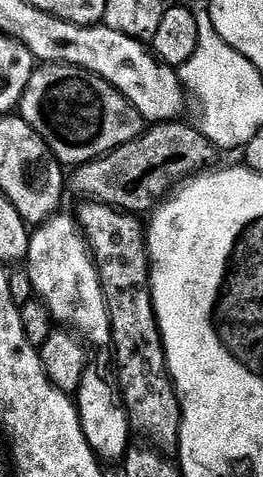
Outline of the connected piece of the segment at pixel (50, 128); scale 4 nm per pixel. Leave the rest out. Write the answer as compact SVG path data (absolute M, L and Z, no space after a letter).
M40 63L33 68L30 83L20 96L18 113L68 167L105 157L133 141L146 128L144 118L109 81L63 63Z

